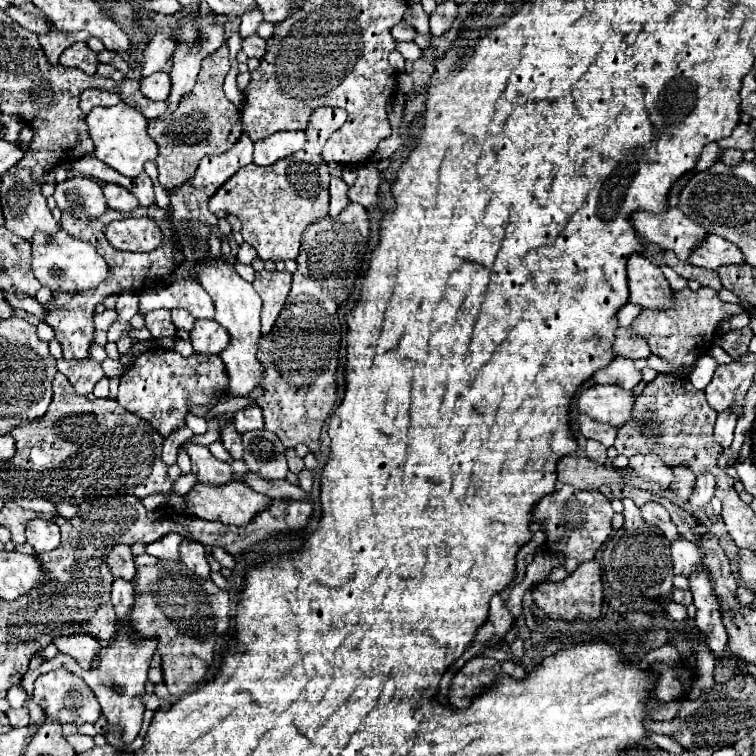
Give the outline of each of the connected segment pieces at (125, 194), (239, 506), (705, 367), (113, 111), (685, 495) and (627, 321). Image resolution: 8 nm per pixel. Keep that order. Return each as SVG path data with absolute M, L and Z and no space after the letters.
M104 184L102 192L104 192L108 208L120 210L120 212L130 212L130 210L138 208L136 196L118 184Z
M232 480L232 484L224 484L224 488L212 488L210 484L196 484L192 490L184 496L186 508L190 514L202 520L220 520L222 524L234 524L234 526L244 526L248 524L260 510L264 510L270 504L270 498L264 494L254 492L242 482Z
M704 354L702 358L698 358L698 362L692 366L692 372L690 372L690 382L696 390L704 390L706 384L712 380L712 374L716 370L716 360L708 354Z
M124 102L110 108L92 108L92 112L86 116L86 124L96 146L94 154L128 178L136 178L144 170L144 164L148 160L154 162L158 156L158 144L148 136L148 120L142 112Z
M674 468L674 480L670 484L672 492L676 494L678 500L688 500L692 494L692 484L694 484L694 472L688 472L688 468Z
M630 302L624 304L624 306L620 308L618 316L616 316L616 318L618 318L618 324L620 324L620 326L630 326L630 324L634 322L634 318L640 314L640 310L642 310L640 306L634 306L634 304L630 304Z

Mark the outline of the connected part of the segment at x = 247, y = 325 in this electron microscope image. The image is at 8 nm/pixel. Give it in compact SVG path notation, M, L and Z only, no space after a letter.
M194 238L192 244L192 256L194 262L200 264L198 272L198 282L202 288L212 296L214 306L216 306L216 322L222 324L228 334L230 334L230 344L220 352L220 358L226 364L226 372L230 376L230 398L236 396L246 396L250 394L258 382L262 380L262 366L256 360L256 350L258 350L258 340L260 340L260 308L262 300L256 294L254 286L238 276L232 264L226 264L224 258L214 258L208 250L208 244L202 238Z

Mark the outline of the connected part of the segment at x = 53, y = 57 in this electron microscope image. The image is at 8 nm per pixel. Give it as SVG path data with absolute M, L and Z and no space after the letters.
M50 30L50 32L46 32L46 34L40 34L40 44L42 44L42 48L44 48L44 52L46 52L46 56L48 56L48 60L52 62L52 64L58 64L58 58L60 58L60 54L68 48L68 46L72 46L74 42L78 42L78 40L88 40L90 36L82 36L82 32L58 32L58 30Z

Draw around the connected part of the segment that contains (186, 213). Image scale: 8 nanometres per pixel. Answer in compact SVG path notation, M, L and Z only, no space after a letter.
M242 134L240 140L238 140L228 152L224 152L224 154L220 154L220 156L206 156L206 158L200 162L200 166L198 166L198 170L196 170L196 176L194 176L190 182L186 182L184 186L176 188L174 194L170 194L170 200L172 200L172 202L170 202L170 210L172 210L174 226L178 226L180 220L184 220L184 222L196 220L196 222L204 222L204 224L214 226L214 224L216 224L216 216L208 210L208 200L214 196L216 190L220 190L220 186L222 186L234 172L238 172L242 166L246 166L246 164L252 162L252 150L254 150L254 142L252 142L246 134Z

